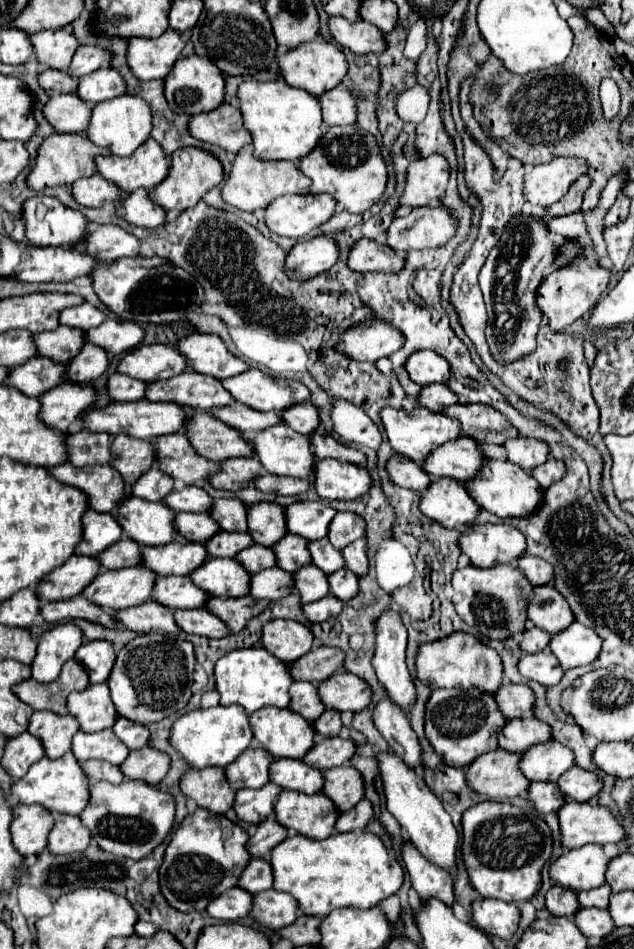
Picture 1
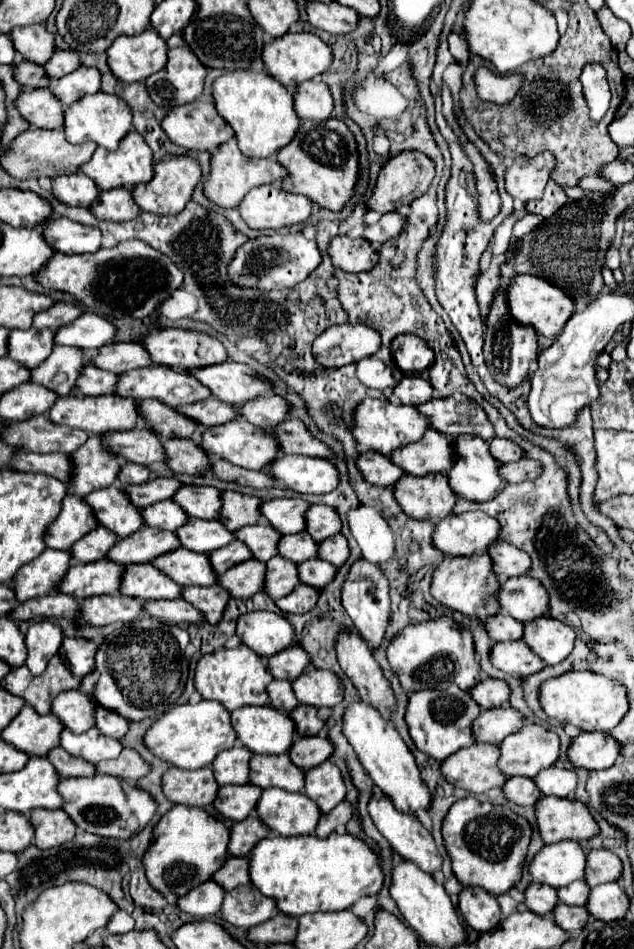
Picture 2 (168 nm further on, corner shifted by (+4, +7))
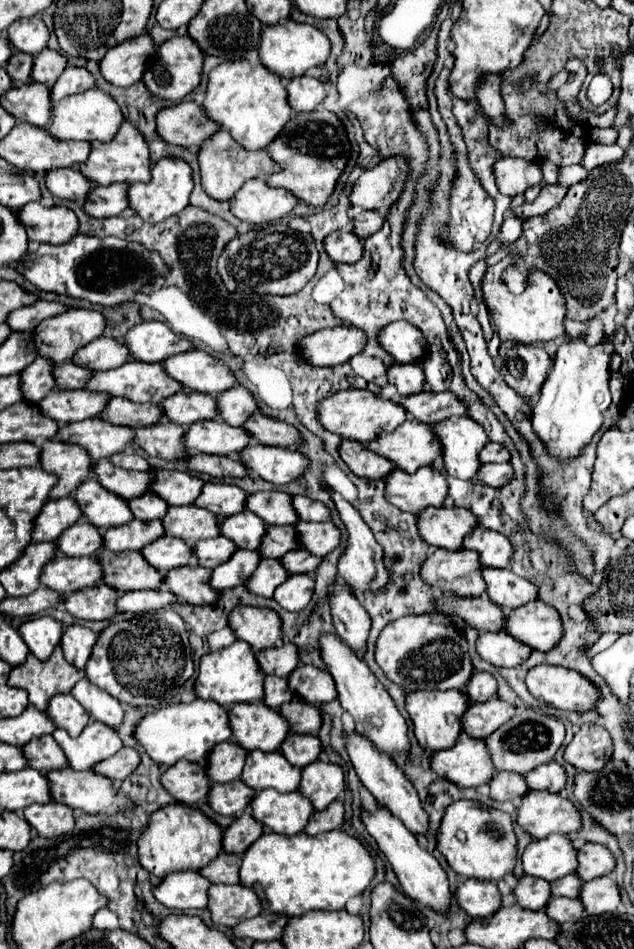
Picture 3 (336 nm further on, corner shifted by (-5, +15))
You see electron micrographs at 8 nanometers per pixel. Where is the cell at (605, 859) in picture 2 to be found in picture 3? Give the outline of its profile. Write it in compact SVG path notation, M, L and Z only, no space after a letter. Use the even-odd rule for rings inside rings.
M587 842L577 850L577 870L575 870L575 874L583 882L611 874L613 868L615 868L615 858L605 846Z

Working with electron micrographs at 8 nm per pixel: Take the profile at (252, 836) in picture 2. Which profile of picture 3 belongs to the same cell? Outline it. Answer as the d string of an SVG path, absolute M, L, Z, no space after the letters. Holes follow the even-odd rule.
M243 814L241 818L237 818L229 828L223 830L223 850L227 854L239 854L243 856L243 852L263 834L263 826L255 824L255 820L251 820L251 814Z

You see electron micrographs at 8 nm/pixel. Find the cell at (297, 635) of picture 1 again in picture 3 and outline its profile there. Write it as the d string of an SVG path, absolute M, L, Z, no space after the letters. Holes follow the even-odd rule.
M233 608L233 612L229 612L229 628L239 640L247 642L255 654L263 648L275 646L281 638L281 620L269 608Z

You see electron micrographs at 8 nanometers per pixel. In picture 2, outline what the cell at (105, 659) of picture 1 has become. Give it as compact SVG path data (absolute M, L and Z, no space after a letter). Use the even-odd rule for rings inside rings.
M64 638L60 648L62 660L64 662L68 660L70 672L74 672L74 676L78 676L80 680L94 670L96 652L98 652L98 646L86 638Z

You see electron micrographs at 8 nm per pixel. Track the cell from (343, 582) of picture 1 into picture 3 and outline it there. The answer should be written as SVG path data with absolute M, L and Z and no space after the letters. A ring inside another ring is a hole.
M297 548L297 550L287 552L279 560L281 560L283 568L287 570L287 574L313 574L315 568L319 566L321 558L311 556L309 552L303 552L303 548Z

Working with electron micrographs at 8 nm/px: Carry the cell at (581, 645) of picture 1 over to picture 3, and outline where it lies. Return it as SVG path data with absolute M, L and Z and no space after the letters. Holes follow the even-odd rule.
M541 600L513 608L503 618L503 630L533 650L551 650L563 636L559 612Z

